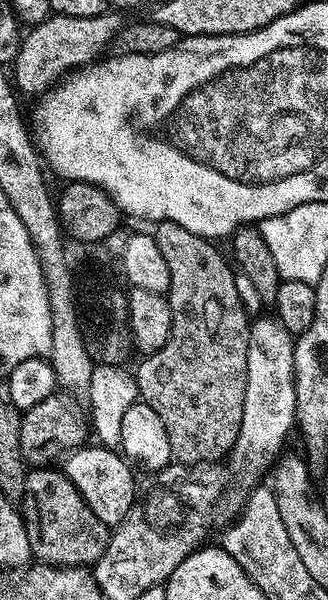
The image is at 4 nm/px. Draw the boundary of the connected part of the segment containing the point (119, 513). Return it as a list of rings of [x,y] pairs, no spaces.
[[[86,443],[80,449],[74,449],[64,461],[65,477],[71,479],[79,495],[83,495],[87,507],[91,507],[95,515],[99,515],[103,524],[110,527],[120,525],[139,496],[139,481],[137,485],[132,471],[129,470],[130,462],[118,450],[107,449],[96,443]]]

